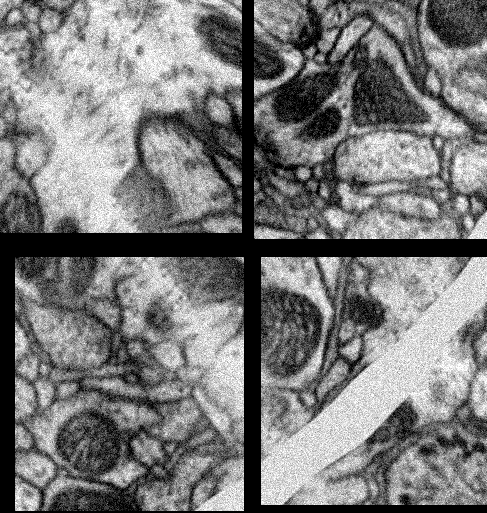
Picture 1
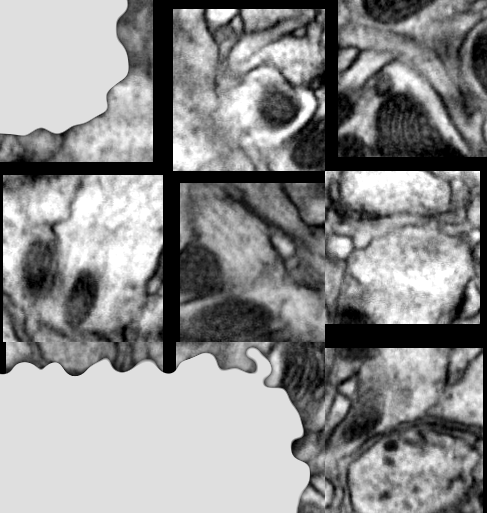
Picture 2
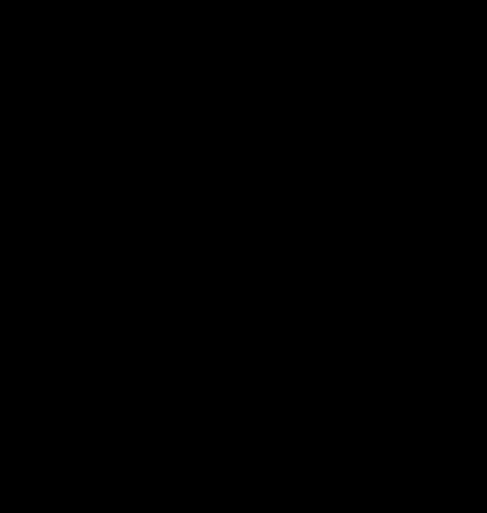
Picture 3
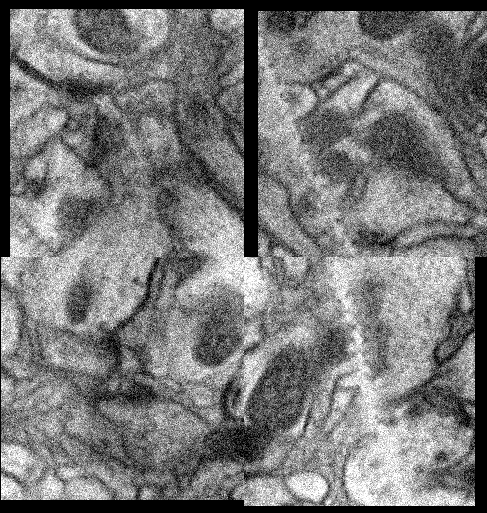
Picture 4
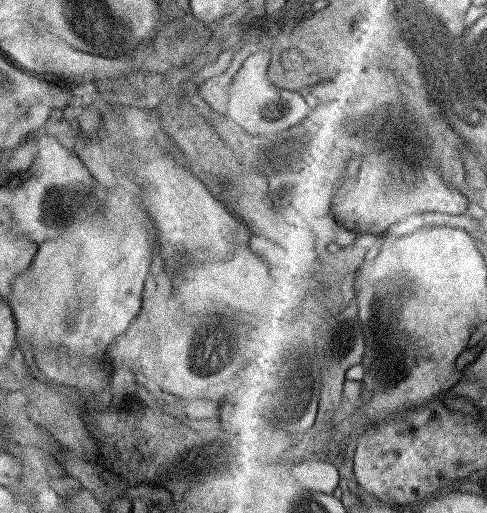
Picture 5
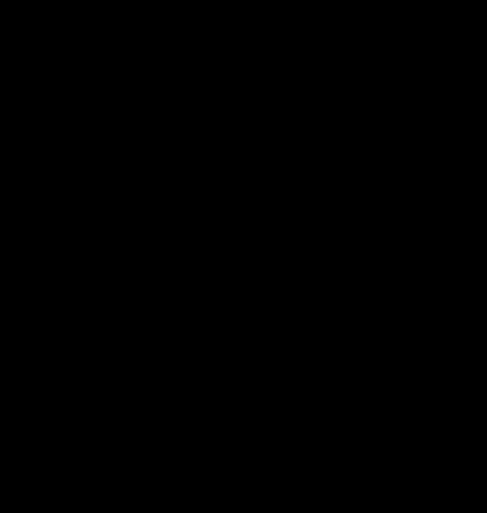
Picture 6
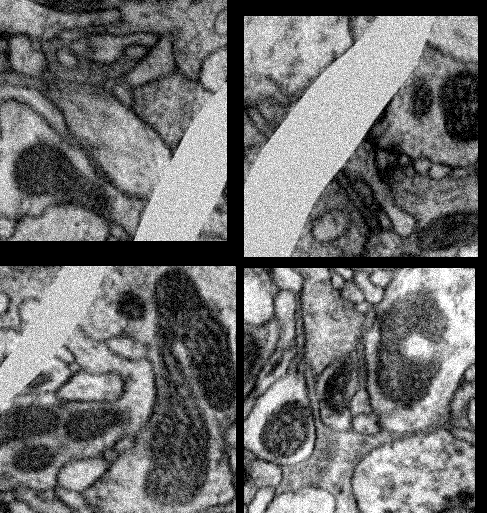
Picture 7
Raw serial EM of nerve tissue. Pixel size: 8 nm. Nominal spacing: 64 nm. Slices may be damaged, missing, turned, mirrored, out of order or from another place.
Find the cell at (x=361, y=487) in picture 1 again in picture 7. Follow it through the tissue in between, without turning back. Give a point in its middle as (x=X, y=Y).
(x=311, y=505)

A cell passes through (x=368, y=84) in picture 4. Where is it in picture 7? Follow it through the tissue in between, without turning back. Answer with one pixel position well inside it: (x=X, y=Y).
(x=100, y=387)

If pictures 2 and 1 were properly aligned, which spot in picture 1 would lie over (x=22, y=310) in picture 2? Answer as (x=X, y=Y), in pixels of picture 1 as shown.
(x=19, y=290)

